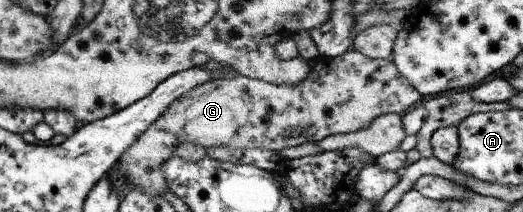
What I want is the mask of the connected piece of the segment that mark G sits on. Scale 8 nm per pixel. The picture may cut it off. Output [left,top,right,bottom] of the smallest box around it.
[118,50,424,196]

